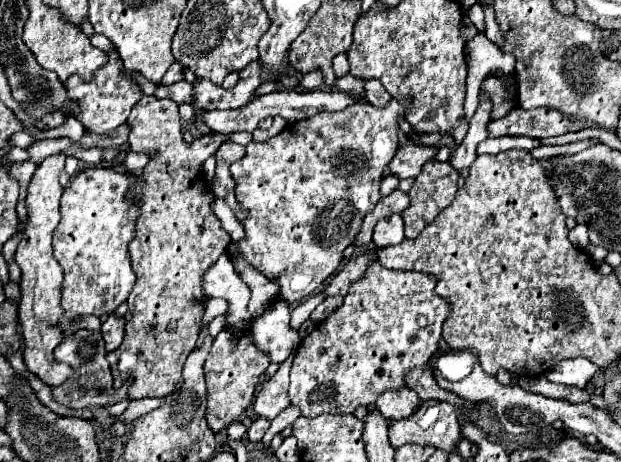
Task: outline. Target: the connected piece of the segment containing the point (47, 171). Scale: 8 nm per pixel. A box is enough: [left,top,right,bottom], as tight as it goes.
[16,154,72,386]

